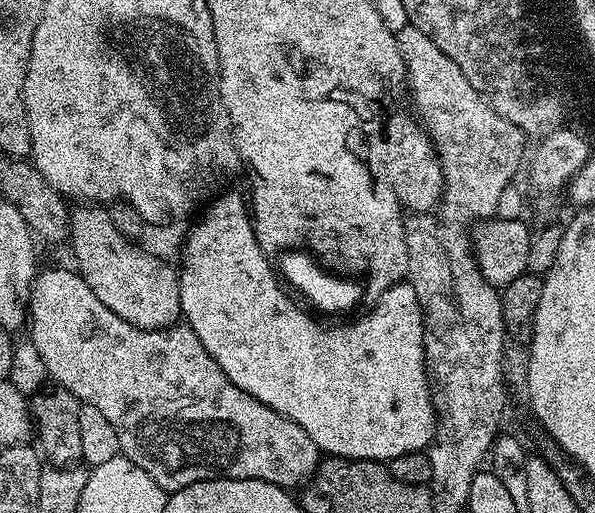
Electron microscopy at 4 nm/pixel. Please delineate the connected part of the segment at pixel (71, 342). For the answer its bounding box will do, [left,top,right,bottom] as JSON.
[27,266,319,492]

